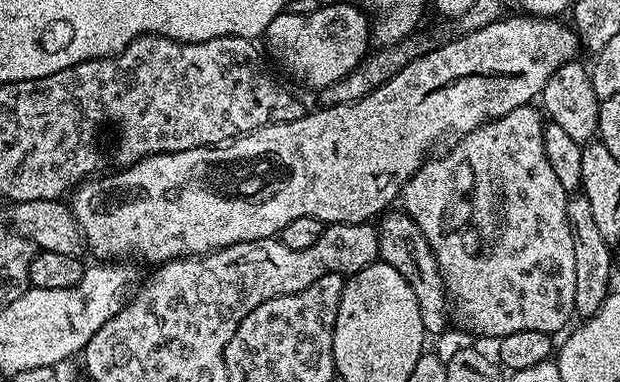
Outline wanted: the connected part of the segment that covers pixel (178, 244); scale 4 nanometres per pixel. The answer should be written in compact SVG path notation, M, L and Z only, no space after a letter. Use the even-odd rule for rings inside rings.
M517 16L521 18L502 17L499 22L487 24L487 28L470 30L462 33L462 38L453 38L442 46L426 49L424 54L411 59L398 74L387 79L382 86L377 86L367 96L363 96L354 102L342 102L340 106L325 106L314 112L306 112L299 120L290 122L273 122L269 126L261 126L258 130L252 130L250 134L243 134L240 138L234 138L219 146L196 146L187 148L183 152L174 154L148 154L146 158L139 158L133 166L114 169L112 172L102 173L100 176L90 177L82 181L76 187L72 195L71 209L75 220L81 229L81 237L87 250L94 254L97 260L133 260L129 258L142 258L145 262L160 264L172 262L174 258L192 258L209 253L210 250L221 250L224 246L230 246L236 242L250 242L251 240L263 240L264 238L277 238L291 220L299 220L299 216L311 216L322 224L336 224L338 222L369 222L390 209L392 202L398 201L405 181L419 167L425 165L430 157L433 145L444 134L460 136L469 134L475 128L494 118L507 116L520 106L530 105L540 95L541 90L547 84L547 80L565 62L572 62L578 57L579 39L572 25L561 23L557 18L535 18L532 16Z

